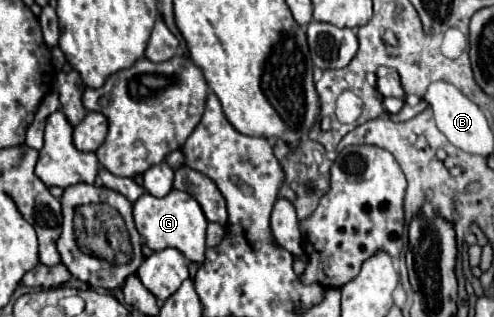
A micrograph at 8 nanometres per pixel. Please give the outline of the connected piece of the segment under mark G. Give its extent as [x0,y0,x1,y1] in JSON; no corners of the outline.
[133,189,207,263]

